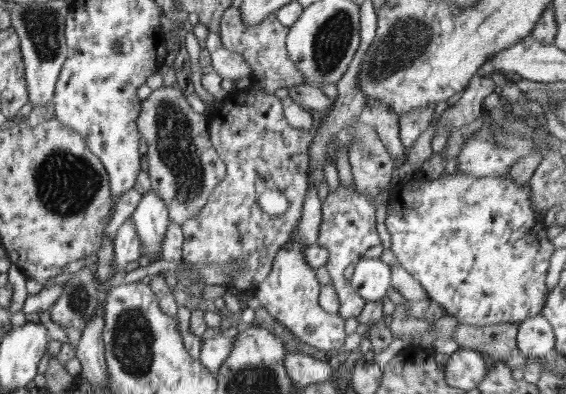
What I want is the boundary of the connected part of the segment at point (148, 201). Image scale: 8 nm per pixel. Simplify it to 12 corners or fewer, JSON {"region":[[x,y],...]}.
{"region":[[149,191],[131,215],[141,255],[162,258],[170,225],[162,199]]}

